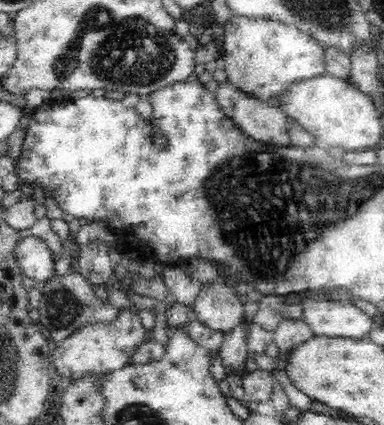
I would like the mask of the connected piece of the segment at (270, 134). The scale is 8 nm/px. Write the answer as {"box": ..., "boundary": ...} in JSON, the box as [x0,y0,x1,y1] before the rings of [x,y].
{"box":[217,80,292,147],"boundary":[[[222,80],[217,87],[217,102],[221,106],[221,110],[233,118],[233,122],[239,126],[242,132],[245,132],[251,139],[257,142],[264,143],[268,147],[288,147],[292,146],[291,138],[289,138],[289,132],[287,131],[287,115],[281,109],[281,106],[273,107],[266,105],[266,103],[260,103],[260,101],[254,101],[250,99],[249,95],[241,93],[238,89],[235,89],[226,80]]]}

